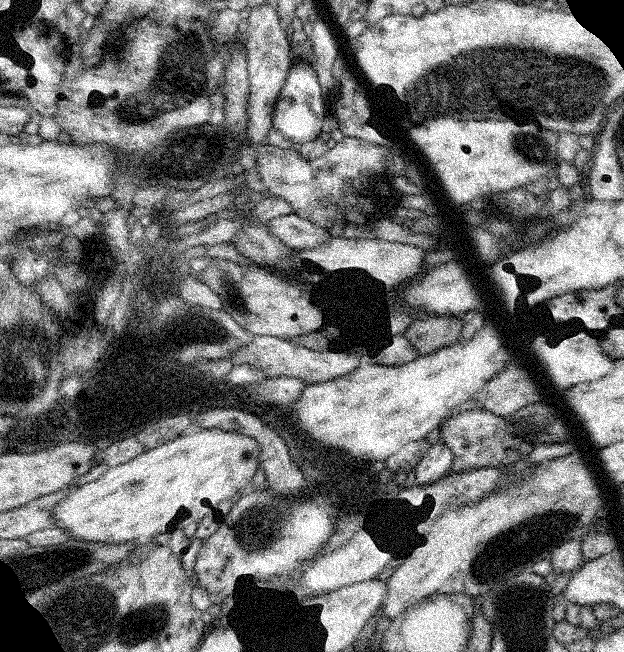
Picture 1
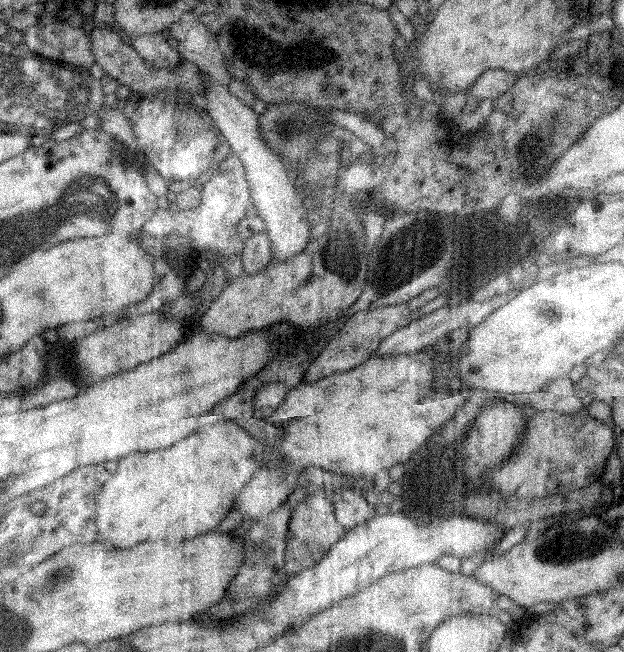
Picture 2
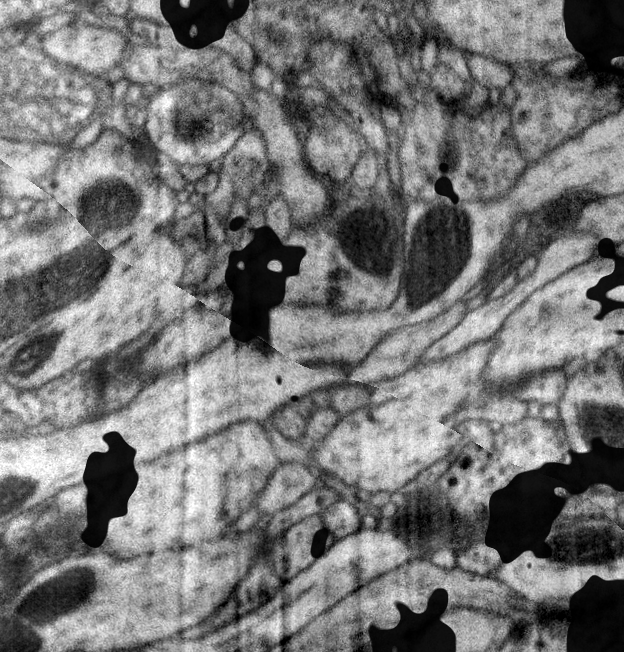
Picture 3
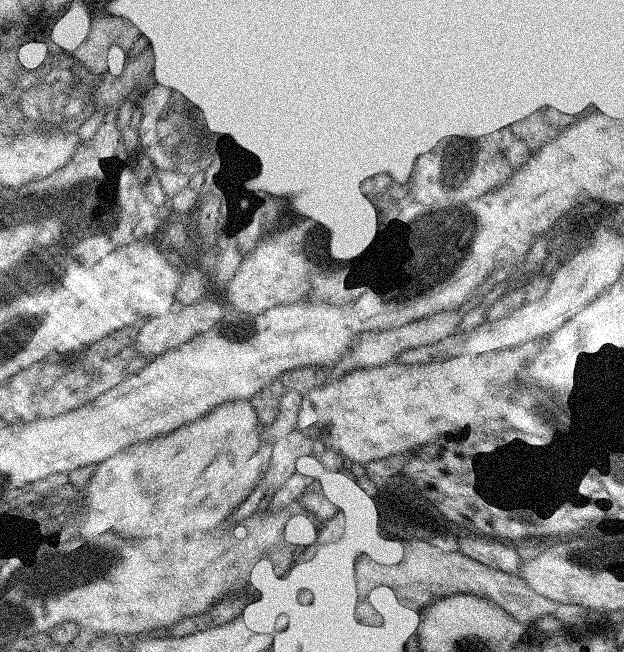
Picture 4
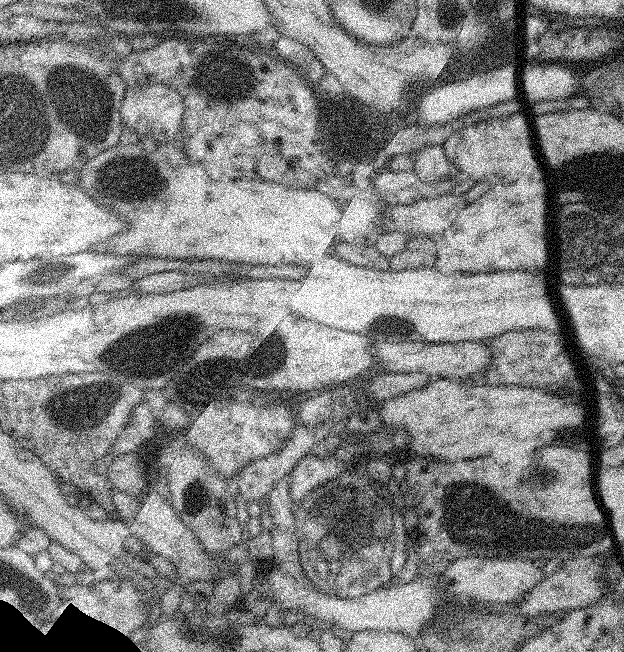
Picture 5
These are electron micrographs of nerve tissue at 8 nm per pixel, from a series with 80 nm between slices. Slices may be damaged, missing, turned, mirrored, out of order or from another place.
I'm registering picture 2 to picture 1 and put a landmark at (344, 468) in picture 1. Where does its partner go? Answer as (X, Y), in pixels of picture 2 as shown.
(426, 445)

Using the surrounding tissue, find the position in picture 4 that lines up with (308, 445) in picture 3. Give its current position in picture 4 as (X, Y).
(280, 422)

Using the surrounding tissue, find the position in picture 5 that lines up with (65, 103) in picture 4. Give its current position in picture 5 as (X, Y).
(447, 618)

